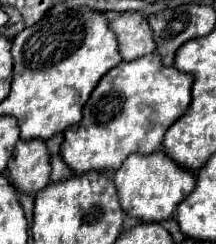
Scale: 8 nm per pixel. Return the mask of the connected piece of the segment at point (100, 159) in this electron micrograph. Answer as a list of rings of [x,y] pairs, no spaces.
[[[158,53],[134,61],[122,61],[110,69],[92,91],[80,123],[64,133],[62,159],[76,173],[100,169],[116,171],[130,153],[154,153],[162,149],[166,129],[190,107],[194,77],[166,67]]]

